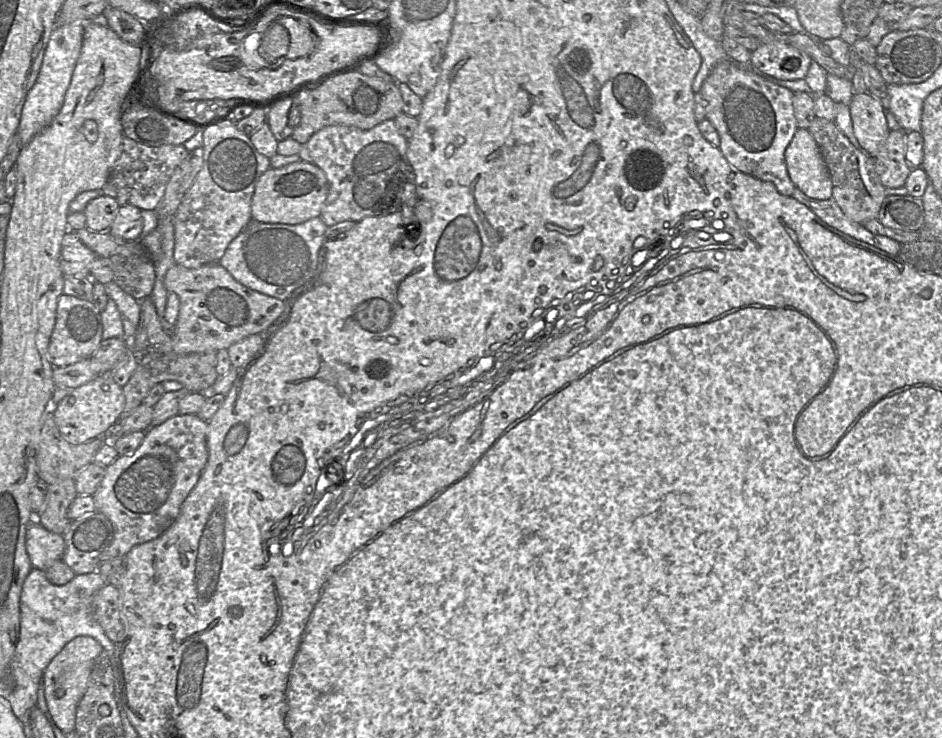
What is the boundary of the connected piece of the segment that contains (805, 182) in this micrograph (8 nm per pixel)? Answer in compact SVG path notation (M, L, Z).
M798 128L785 151L785 162L791 181L805 195L817 200L832 198L832 181L828 168L819 146L808 129Z

